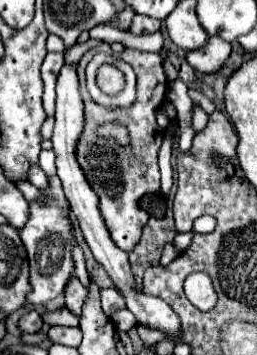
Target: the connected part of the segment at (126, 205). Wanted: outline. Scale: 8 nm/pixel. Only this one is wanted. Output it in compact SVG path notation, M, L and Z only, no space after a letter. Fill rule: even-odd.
M102 43L99 47L92 48L79 61L79 79L81 79L81 95L83 95L85 127L83 137L77 145L77 161L81 165L81 169L85 171L87 181L91 183L93 191L99 195L99 209L105 221L105 227L111 235L111 239L115 241L115 245L119 249L123 249L125 253L129 253L141 239L143 227L147 225L149 215L139 207L139 201L145 195L157 193L159 191L159 165L157 165L157 153L159 147L163 143L163 131L159 129L157 121L155 121L155 113L161 107L165 93L167 93L167 79L163 73L163 59L161 53L141 53L135 49L125 49L121 59L127 61L133 71L137 73L137 99L133 107L101 107L99 103L95 103L85 87L85 70L87 63L98 52L113 54L110 44ZM137 59L145 59L145 61L137 61ZM139 75L149 75L149 77L139 77ZM107 121L119 121L121 125L125 125L129 129L131 135L131 145L129 147L117 147L113 141L103 141L95 135L95 129Z

